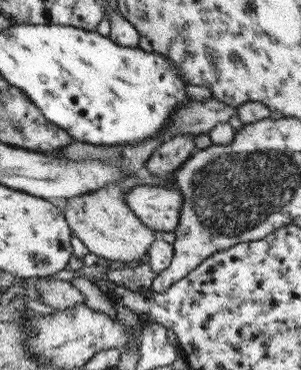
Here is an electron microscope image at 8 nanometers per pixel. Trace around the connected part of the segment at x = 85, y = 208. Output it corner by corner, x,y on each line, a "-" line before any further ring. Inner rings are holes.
133,177
110,183
102,189
70,197
65,207
65,221
68,228
77,239
87,246
91,253
95,253
109,261
141,261
147,255
158,234
141,223
140,219
124,202
124,195
138,184

